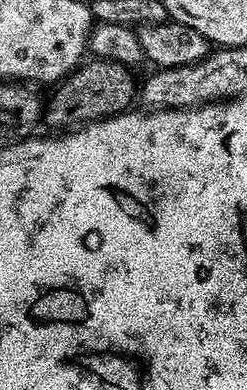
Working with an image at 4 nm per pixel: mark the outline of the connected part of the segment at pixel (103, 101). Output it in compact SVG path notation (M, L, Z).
M91 58L83 62L53 88L54 96L45 100L44 123L50 129L77 129L97 119L106 119L110 115L121 115L131 110L133 103L130 102L136 99L134 75L131 68L107 59Z

